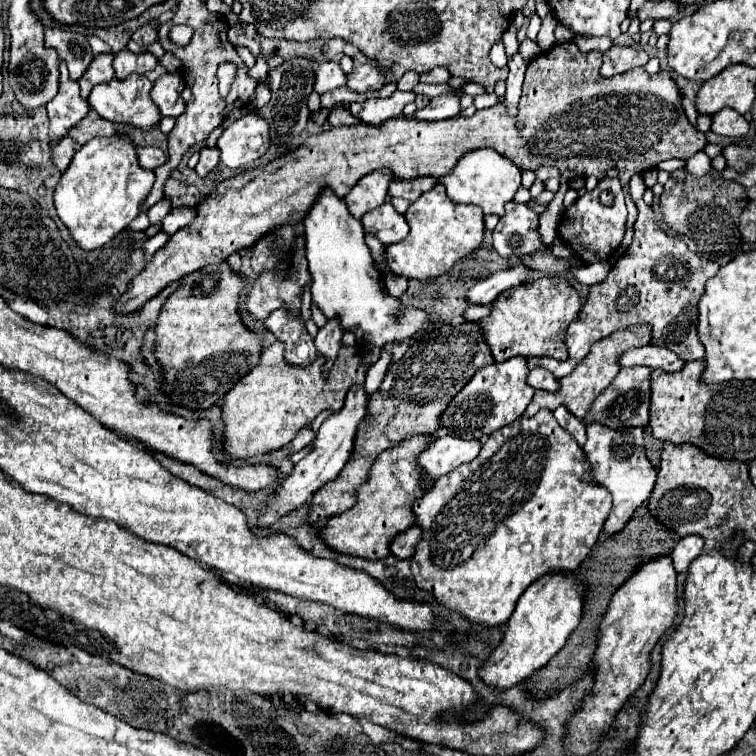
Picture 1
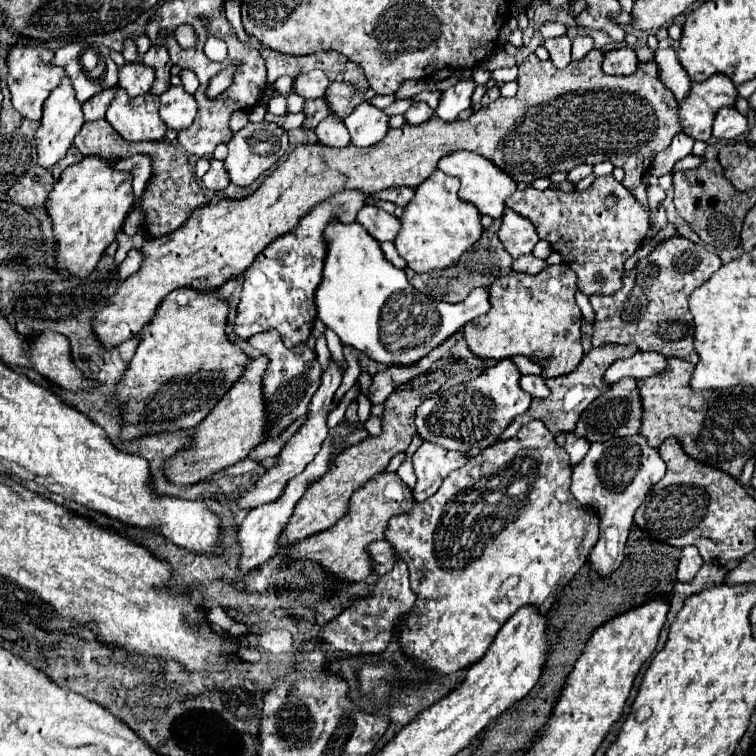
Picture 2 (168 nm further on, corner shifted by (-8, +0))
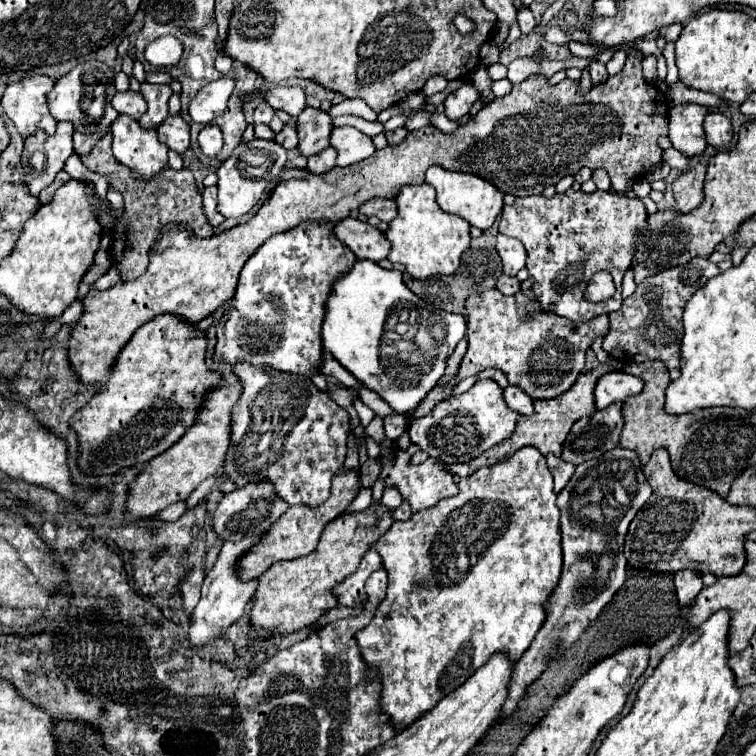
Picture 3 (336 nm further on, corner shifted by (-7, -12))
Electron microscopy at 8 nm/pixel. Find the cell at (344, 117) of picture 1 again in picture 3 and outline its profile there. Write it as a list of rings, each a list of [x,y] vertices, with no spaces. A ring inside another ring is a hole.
[[[325,148],[323,152],[319,152],[317,156],[309,156],[309,170],[313,174],[323,174],[327,170],[331,170],[335,166],[335,148]]]

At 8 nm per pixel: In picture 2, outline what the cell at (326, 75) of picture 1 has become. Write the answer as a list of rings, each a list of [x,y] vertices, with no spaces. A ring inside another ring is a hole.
[[[312,70],[306,74],[298,74],[292,82],[292,90],[300,94],[304,100],[310,98],[322,98],[328,86],[328,78],[322,70]]]

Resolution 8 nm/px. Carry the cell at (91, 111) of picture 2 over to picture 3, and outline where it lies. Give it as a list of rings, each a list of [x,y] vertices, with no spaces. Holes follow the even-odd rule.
[[[103,128],[101,132],[93,132],[93,134],[81,134],[81,132],[75,132],[73,134],[73,144],[75,144],[75,154],[83,156],[83,154],[89,154],[91,148],[97,144],[97,140],[105,134],[107,130]]]

